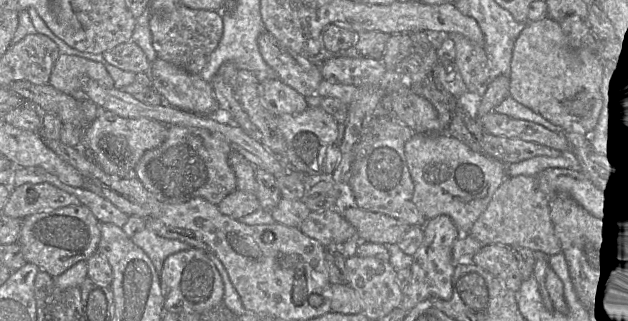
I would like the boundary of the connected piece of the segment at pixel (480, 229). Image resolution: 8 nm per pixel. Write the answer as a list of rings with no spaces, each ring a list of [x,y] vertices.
[[[507,176],[468,235],[483,246],[495,244],[509,248],[528,248],[547,257],[562,253],[561,243],[550,217],[549,200],[540,190],[537,176]]]

